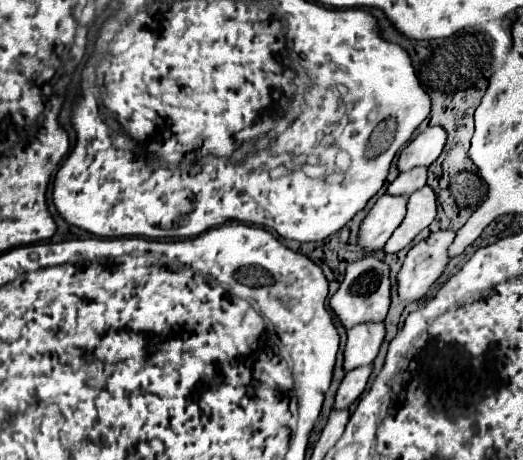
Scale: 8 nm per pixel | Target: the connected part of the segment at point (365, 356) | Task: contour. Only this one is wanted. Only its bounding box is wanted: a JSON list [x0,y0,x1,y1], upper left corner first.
[344,324,384,372]

